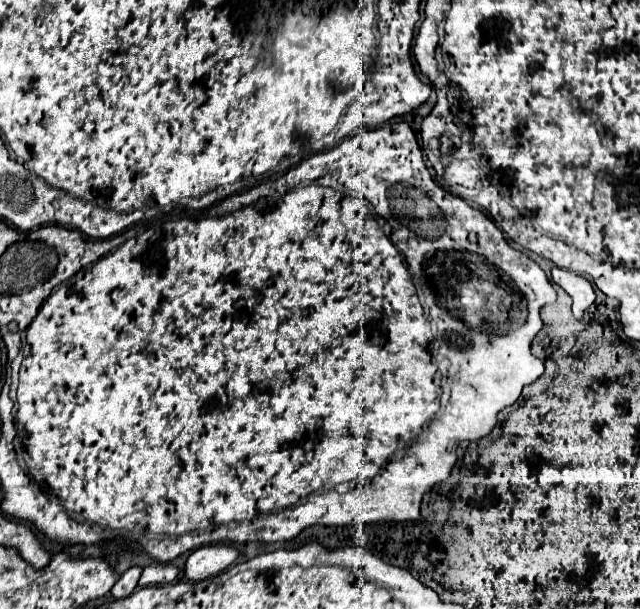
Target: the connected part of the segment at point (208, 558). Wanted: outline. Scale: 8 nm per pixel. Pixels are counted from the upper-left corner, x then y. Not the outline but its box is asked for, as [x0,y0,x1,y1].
[184,545,238,581]

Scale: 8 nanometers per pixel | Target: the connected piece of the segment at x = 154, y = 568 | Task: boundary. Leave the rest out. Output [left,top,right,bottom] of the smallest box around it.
[138,565,178,587]

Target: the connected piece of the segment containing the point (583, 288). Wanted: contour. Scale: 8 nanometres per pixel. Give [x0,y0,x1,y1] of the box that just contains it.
[552,267,596,319]

